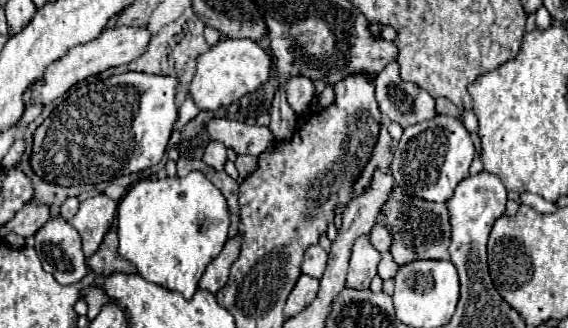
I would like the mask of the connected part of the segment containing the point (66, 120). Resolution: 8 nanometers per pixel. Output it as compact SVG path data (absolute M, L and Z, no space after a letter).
M123 73L75 89L35 129L29 165L37 177L61 187L97 185L157 165L177 119L173 77Z

